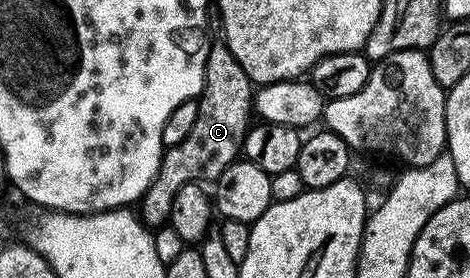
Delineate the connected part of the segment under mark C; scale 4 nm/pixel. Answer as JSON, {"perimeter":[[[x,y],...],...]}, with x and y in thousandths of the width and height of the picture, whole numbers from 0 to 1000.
{"perimeter":[[[451,147],[440,169],[440,227],[432,277],[432,335],[423,342],[419,432],[402,489],[385,518],[349,536],[338,583],[338,615],[317,662],[300,716],[304,770],[300,795],[315,820],[338,820],[362,788],[368,705],[394,662],[419,655],[455,658],[479,619],[479,604],[511,565],[517,496],[538,439],[538,302],[504,230],[504,201],[483,165],[481,147]]]}

